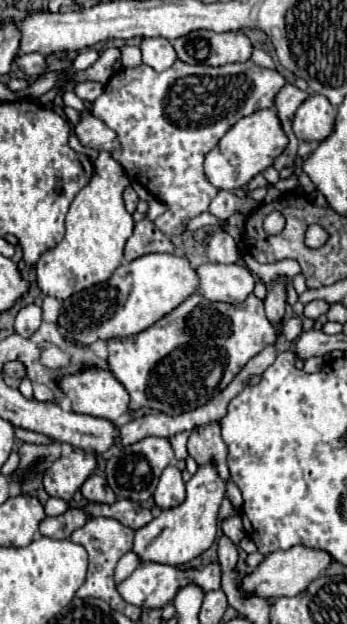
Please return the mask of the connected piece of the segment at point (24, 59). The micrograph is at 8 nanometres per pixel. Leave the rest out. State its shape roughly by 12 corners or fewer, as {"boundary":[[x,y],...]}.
{"boundary":[[18,54],[26,76],[42,76],[48,68],[42,54]]}

